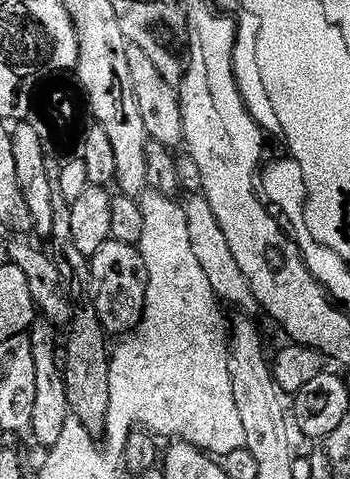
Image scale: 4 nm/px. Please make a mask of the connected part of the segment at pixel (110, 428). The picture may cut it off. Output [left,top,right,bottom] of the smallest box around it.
[105,193,247,457]

